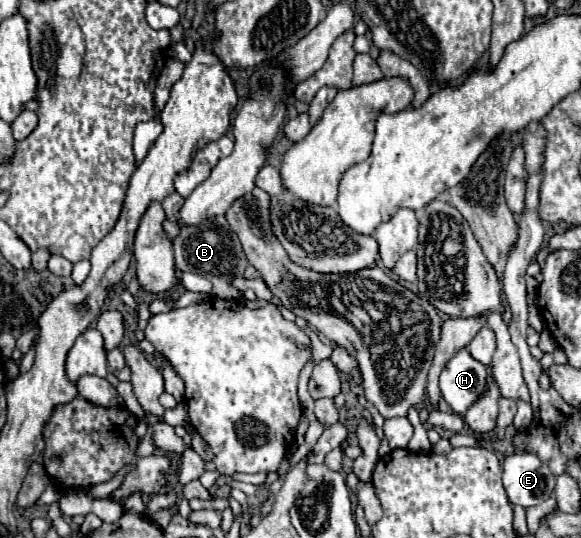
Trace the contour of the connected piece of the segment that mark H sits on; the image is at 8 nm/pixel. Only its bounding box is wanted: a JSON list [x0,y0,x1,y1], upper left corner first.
[440,349,488,415]

